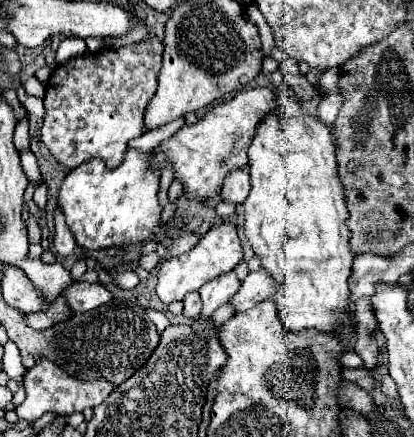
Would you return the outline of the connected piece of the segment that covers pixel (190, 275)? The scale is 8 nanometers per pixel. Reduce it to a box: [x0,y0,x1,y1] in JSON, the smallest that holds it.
[156,224,242,304]

